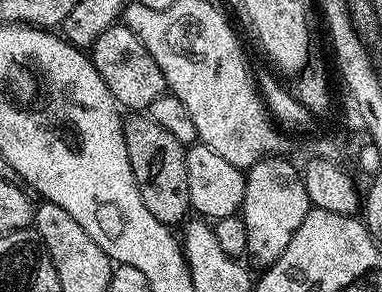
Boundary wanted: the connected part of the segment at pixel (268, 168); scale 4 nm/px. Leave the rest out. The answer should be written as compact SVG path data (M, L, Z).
M266 156L250 166L245 176L245 195L239 211L247 224L247 254L267 268L291 244L291 236L309 215L311 203L307 196L305 180L300 169L297 170L285 156Z

